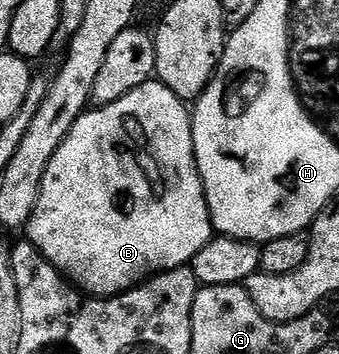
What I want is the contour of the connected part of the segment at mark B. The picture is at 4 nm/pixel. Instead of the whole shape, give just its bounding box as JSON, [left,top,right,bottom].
[27,81,215,297]

